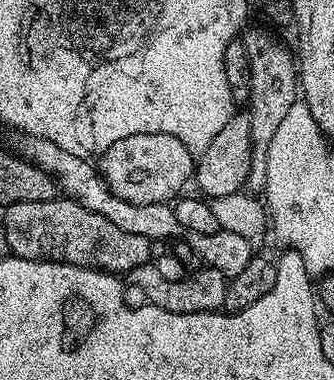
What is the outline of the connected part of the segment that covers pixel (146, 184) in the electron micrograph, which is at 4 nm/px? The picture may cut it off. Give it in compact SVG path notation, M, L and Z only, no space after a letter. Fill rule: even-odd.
M128 134L128 138L120 138L120 142L112 142L112 146L107 152L101 153L100 171L106 185L112 192L124 198L124 202L132 202L140 206L149 204L170 204L183 191L182 187L191 183L196 171L195 153L180 142L174 134Z

